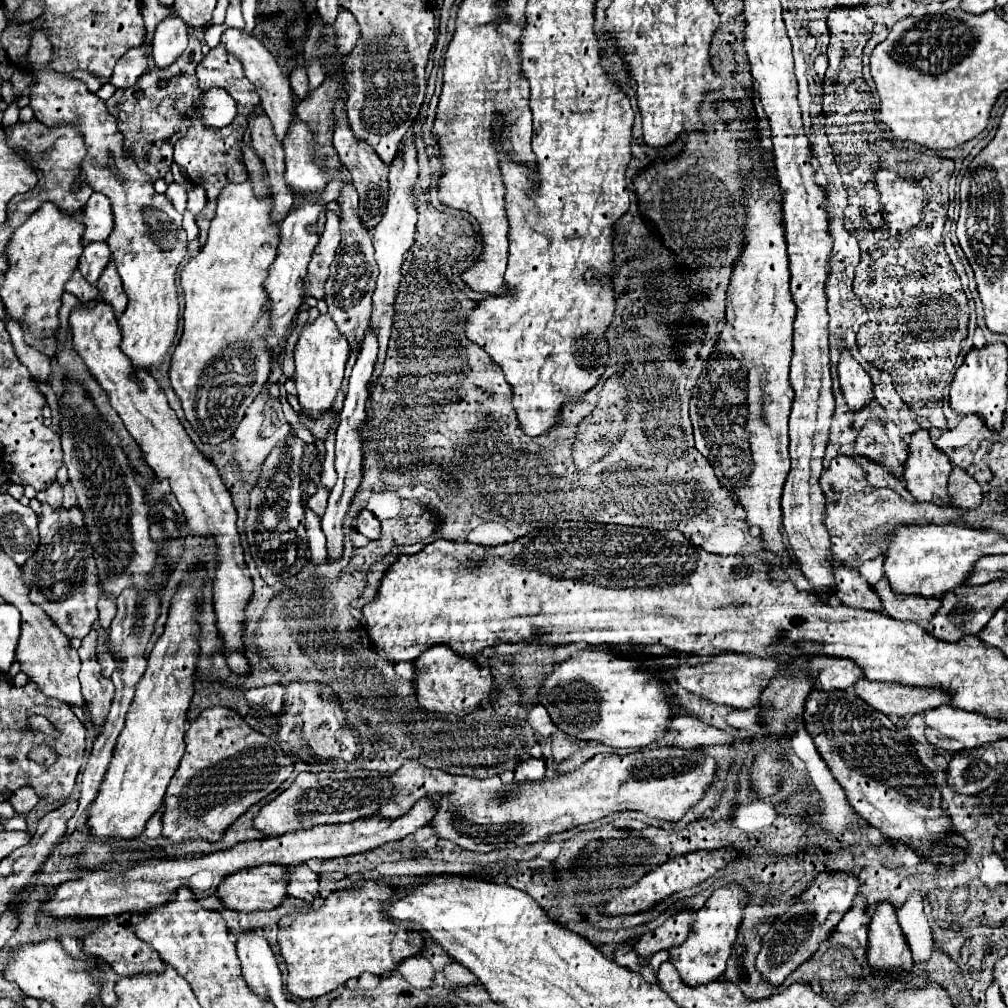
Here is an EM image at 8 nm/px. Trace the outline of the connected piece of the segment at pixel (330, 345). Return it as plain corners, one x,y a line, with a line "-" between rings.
319,314
315,322
305,322
299,342
295,346
295,384
297,384
297,398
301,410
309,418
317,418
323,410
331,408
331,402
341,386
345,364
349,358
349,342
335,330
335,322
329,314

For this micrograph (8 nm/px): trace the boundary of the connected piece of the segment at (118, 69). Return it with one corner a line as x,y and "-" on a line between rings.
145,38
143,46
137,46
135,50
129,50
123,58
119,58
109,82
115,88
129,88
129,86
133,86
137,82
139,74
143,74
147,70
147,50
149,48
151,46
149,46
149,42

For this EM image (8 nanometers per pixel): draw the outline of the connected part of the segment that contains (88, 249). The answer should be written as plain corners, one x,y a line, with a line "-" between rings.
89,242
85,246
83,256
79,258
79,272
89,284
95,284
109,260
111,260
111,252
105,242

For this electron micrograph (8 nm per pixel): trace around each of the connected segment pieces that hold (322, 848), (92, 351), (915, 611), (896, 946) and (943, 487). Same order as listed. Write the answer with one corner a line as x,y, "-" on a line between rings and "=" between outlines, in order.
423,798
419,800
407,814
389,820
381,818
379,814
359,818
355,822
347,824
335,824
335,826
315,826
311,830
301,830
295,834
281,834
273,838
261,838
261,840
249,840
243,844
237,844
229,850
219,850
213,854
205,854
201,858
185,858
185,860
163,860
163,862
143,862
125,872
125,876
113,876
107,870
89,870
85,876
77,880
63,882
55,886
49,892
49,898
41,902
41,912
51,914
55,918
61,916
117,916
125,912
147,912
149,908
161,906
169,902
175,896
175,890
179,886
187,886
193,890
195,898
211,896
215,894
219,882
223,876
229,876
237,870
261,866
261,864
301,864
311,858
329,860
339,856
351,856
359,852
367,852
373,848
379,848
381,844
389,840
401,840
407,834
415,832
421,826
427,826
429,820
435,814
435,798
=
95,300
93,306
89,306
89,302
81,302
69,316
69,324
71,324
71,330
73,330
73,348
77,350
77,354
83,358
85,366
89,368
91,376
99,382
99,386
107,392
109,400
111,400
111,406
115,408
115,412
121,416
125,428
129,430
129,434
135,438
135,442
141,446
143,450
143,456
145,456
145,462
153,468
153,472
163,480
163,478
169,478
171,480
171,492
175,494
177,502
181,504
183,512
185,512
185,520
191,528
193,534
201,534
201,536
207,536
207,534
213,534
215,536
215,542
219,546
219,568
217,568
217,576
215,576
215,588
213,588
213,600
215,600
215,614
217,614
217,628
219,628
219,636
223,638
223,644
225,644
225,658
227,658
227,664
233,672
237,674
247,674
249,672
249,666
247,666
247,660
245,656
241,654
243,650
243,620
245,620
245,614
243,614
243,608
245,604
249,602
251,598
251,592
253,592
253,582
251,582
251,574
247,570
247,564
243,560
243,548
241,548
241,538
239,538
239,532
237,532
237,510
233,506
233,498
229,494
229,490
225,488
221,476
219,476
219,470
215,468
215,464
199,452
199,448
193,444
193,440
187,436
183,424
179,422
177,414
173,412
173,408
169,406
163,390
157,386
155,378
145,372
145,370
139,370
139,380
143,382
143,386
139,386
133,378
131,378
131,372
133,372
133,366
131,362
127,360
127,356
123,356
123,352
119,350
119,342
121,342
121,332
119,332
119,326
117,326
117,318
113,314
113,306
105,300
=
881,578
873,586
873,590
879,594
885,612
895,620
911,620
925,626
941,606
937,598
923,598
915,594
893,594
887,578
=
891,902
877,904
873,918
869,922
867,930
869,942
867,942
867,960
871,966
877,968
901,968
909,970
911,960
911,948
905,940
905,934
901,932
895,906
=
929,430
913,432
903,478
915,500
933,502
937,506
951,506
951,498
947,494
949,472
951,462
947,454
931,442

